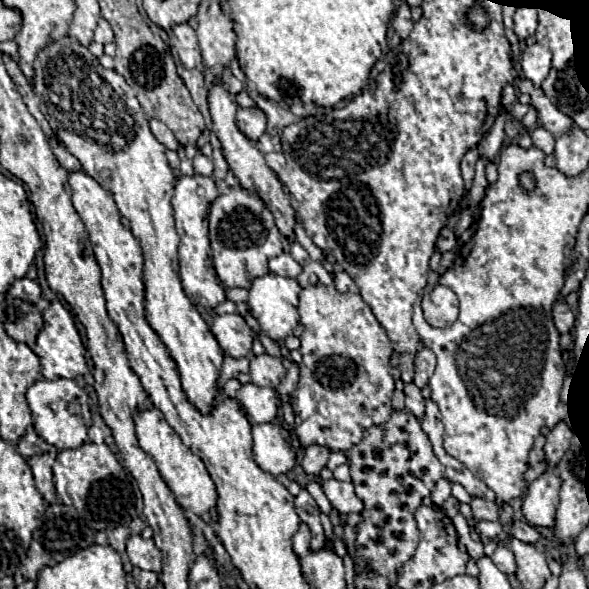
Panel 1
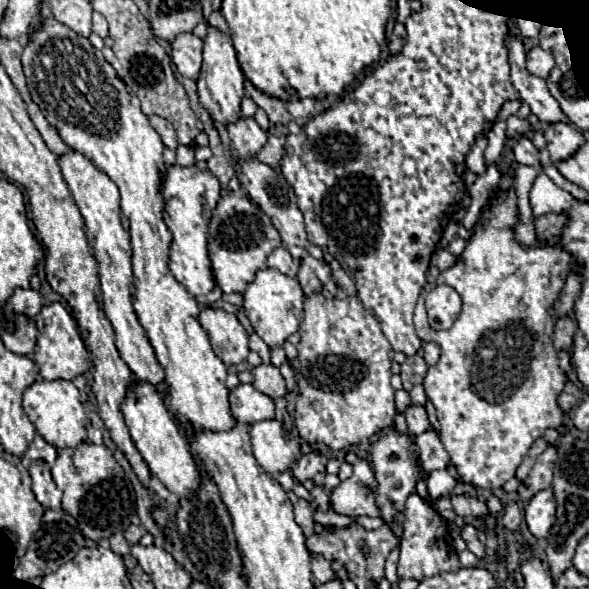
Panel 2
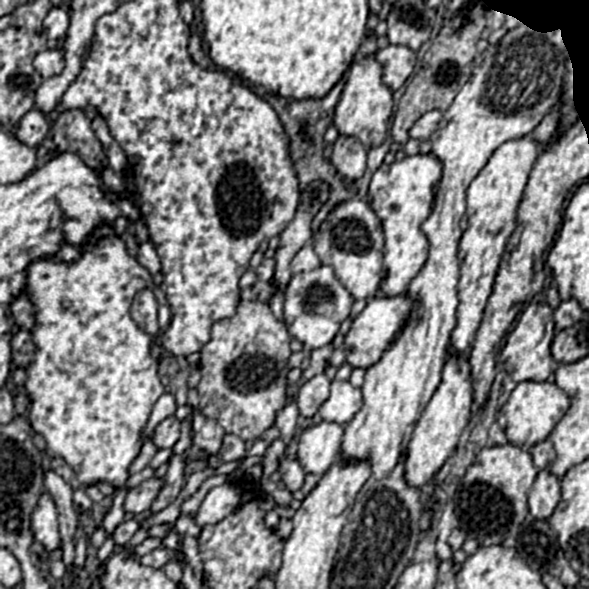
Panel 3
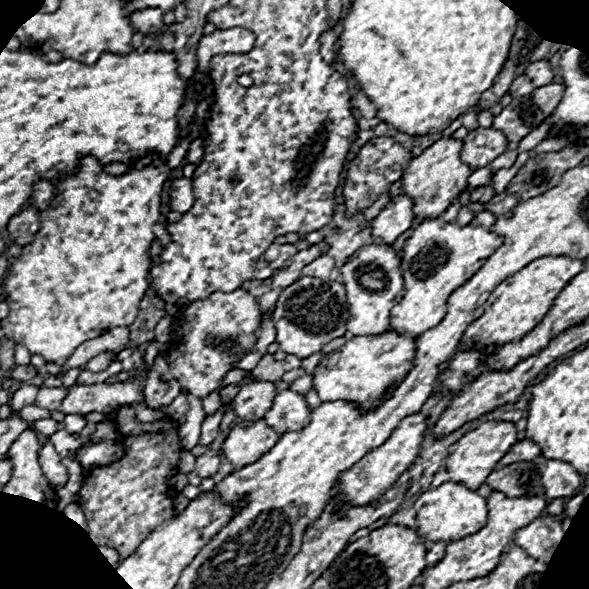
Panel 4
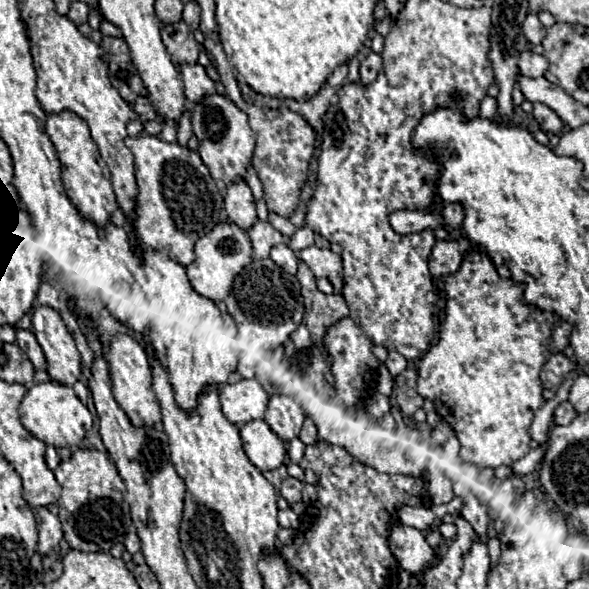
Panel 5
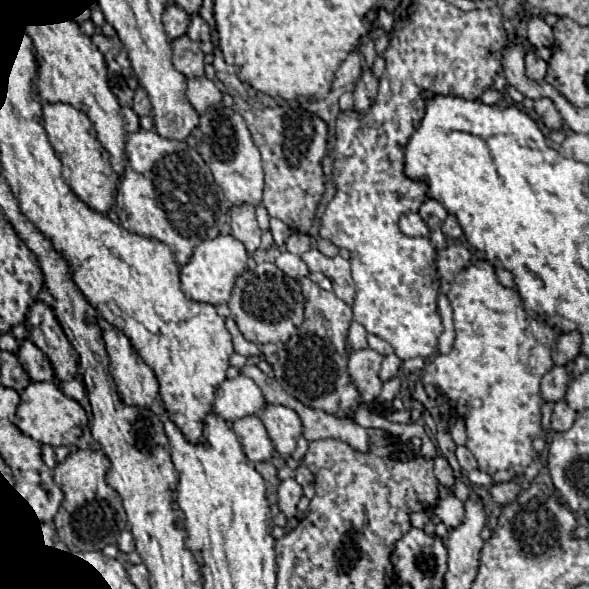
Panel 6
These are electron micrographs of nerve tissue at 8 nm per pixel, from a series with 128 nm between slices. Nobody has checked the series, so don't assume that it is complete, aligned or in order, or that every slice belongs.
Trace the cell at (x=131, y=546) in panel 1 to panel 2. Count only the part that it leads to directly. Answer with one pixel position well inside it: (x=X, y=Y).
(x=172, y=582)

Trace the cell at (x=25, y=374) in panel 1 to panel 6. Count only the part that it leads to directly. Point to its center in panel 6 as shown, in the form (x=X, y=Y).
(x=36, y=496)

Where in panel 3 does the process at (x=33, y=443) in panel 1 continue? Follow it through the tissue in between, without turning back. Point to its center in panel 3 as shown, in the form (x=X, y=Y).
(x=542, y=454)

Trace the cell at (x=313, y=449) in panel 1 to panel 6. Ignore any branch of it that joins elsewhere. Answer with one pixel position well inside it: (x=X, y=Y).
(x=289, y=492)

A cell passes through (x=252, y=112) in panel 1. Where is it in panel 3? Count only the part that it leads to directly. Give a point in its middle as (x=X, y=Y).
(x=348, y=155)

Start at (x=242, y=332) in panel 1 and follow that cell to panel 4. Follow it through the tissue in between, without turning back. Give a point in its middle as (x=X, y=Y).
(x=367, y=368)

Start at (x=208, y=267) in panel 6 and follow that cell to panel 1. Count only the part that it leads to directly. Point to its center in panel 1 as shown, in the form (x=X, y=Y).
(x=242, y=231)

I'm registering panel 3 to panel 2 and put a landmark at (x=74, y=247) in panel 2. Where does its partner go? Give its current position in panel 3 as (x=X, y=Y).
(x=514, y=247)

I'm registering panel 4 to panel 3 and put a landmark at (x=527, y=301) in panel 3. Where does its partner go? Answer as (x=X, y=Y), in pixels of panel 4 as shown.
(x=496, y=411)

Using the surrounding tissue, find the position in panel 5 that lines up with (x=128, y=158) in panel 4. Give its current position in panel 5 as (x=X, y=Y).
(x=502, y=251)

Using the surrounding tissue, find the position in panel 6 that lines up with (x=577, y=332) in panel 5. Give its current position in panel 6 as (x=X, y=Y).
(x=580, y=334)

